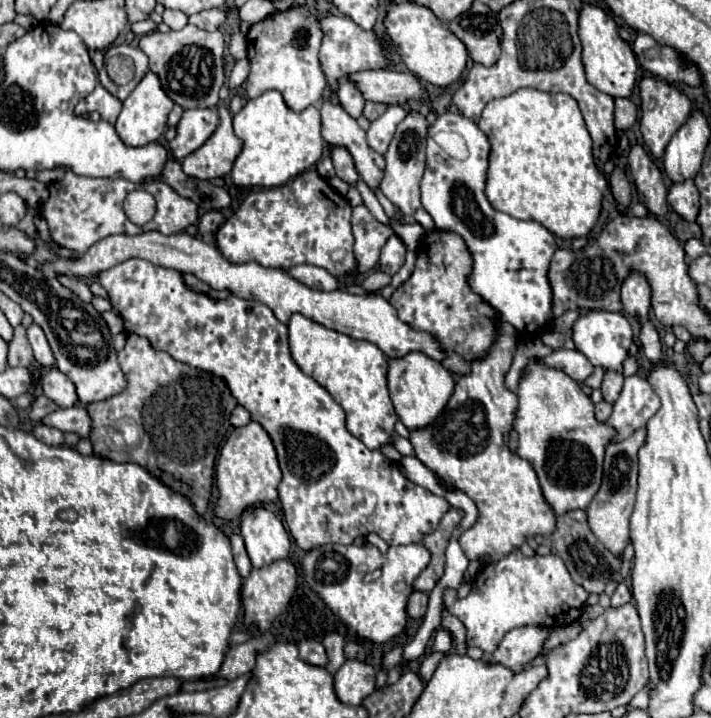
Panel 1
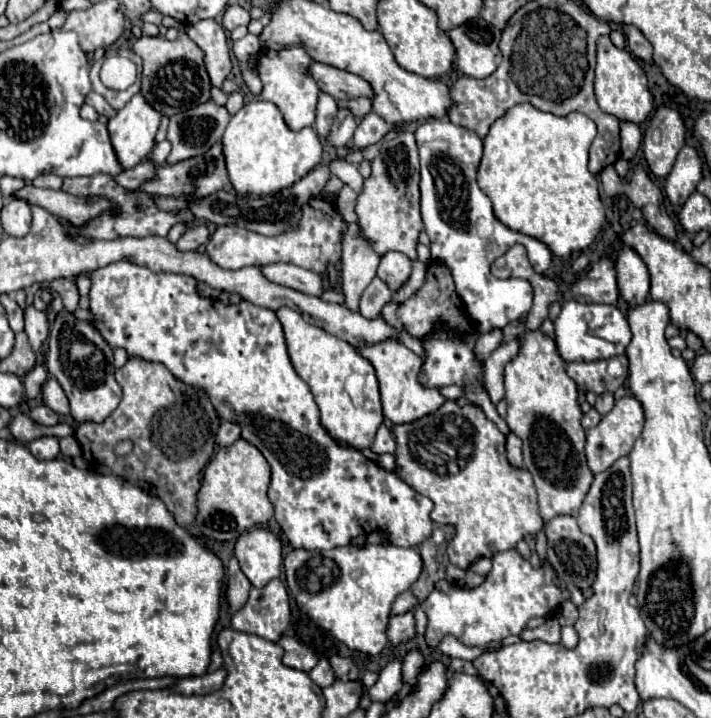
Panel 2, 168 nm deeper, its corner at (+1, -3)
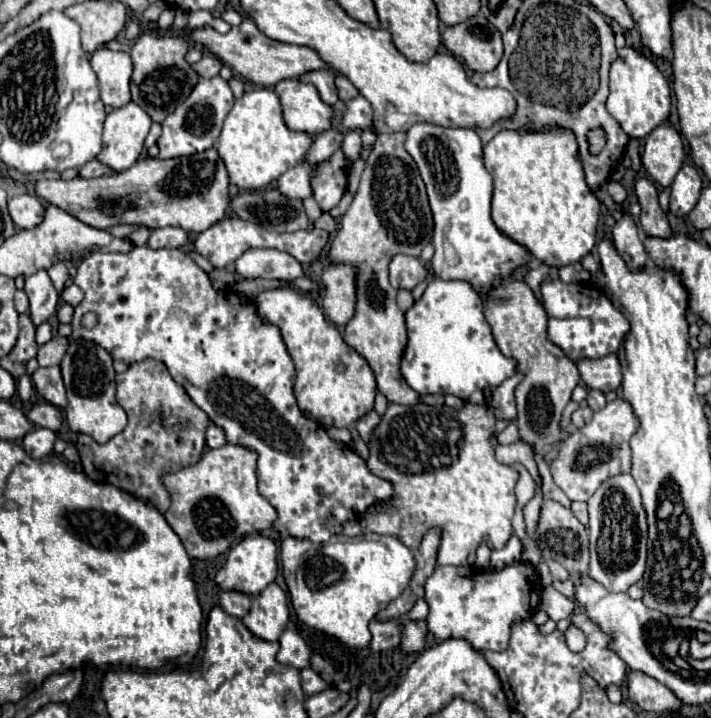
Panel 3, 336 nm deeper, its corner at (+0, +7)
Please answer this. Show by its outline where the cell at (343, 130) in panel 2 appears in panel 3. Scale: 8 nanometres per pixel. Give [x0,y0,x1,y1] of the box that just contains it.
[303,130,343,166]

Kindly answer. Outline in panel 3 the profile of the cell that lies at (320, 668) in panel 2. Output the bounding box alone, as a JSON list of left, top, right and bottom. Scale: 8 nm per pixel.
[301,668,327,696]

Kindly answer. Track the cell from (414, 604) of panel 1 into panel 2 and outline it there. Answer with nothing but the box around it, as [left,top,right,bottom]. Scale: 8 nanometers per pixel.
[388,612,416,644]

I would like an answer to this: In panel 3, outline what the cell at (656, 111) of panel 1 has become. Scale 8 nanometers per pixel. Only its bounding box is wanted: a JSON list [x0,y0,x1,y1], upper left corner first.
[641,124,683,188]

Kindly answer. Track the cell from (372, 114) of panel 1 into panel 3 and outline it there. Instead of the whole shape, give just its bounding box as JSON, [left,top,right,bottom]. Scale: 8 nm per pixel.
[335,76,359,102]

